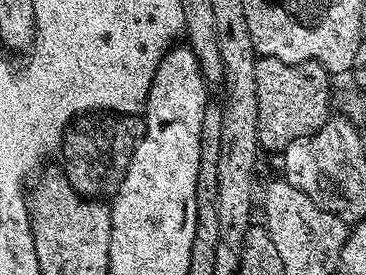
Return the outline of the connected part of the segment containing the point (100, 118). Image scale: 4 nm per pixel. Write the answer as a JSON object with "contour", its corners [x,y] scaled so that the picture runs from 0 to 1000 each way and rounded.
{"contour":[[[260,404],[216,422],[180,473],[164,531],[169,585],[180,596],[175,625],[191,669],[216,695],[260,687],[268,709],[279,709],[287,687],[320,691],[396,484],[396,436],[361,411]]]}

